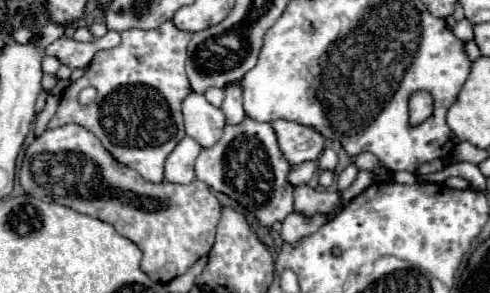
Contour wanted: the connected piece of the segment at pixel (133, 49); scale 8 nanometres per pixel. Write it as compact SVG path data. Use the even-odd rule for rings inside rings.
M164 22L154 30L124 30L120 36L120 46L100 50L88 66L88 74L64 90L48 130L76 122L96 134L120 164L134 168L148 182L162 182L164 162L184 138L180 104L190 94L184 62L192 34L178 30L172 22ZM86 86L94 86L98 92L92 104L78 102L78 94Z

